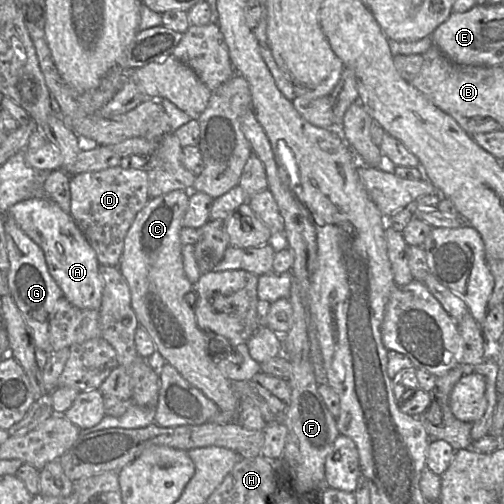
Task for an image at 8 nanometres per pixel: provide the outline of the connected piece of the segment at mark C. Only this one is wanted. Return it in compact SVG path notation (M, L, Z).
M174 190L150 199L137 213L126 233L117 267L129 286L131 305L138 323L150 335L156 350L189 383L212 400L221 412L231 414L232 421L235 421L239 399L231 381L222 375L210 357L210 338L199 328L188 300L193 284L184 271L180 232L184 227L189 195L190 192Z

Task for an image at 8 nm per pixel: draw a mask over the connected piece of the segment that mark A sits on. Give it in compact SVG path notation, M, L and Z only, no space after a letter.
M32 198L12 205L7 215L42 249L48 271L62 290L63 297L78 308L100 310L103 297L103 280L99 273L100 263L94 249L79 230L70 213L64 212L55 202L48 198Z

